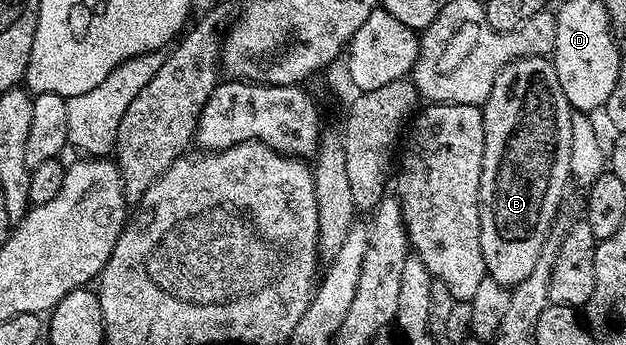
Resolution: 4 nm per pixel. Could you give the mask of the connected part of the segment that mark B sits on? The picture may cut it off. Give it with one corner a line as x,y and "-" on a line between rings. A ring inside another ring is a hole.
544,55
513,59
495,77
495,85
491,85
491,93
483,105
483,173
479,185
481,198
481,244
483,245
483,261
488,278
499,281
499,285
510,289
517,287
525,277
535,269
535,261
539,261
539,253
546,239
554,230
553,218
557,215
557,206
565,195
565,186
571,183
571,125
575,112
570,107
567,97
563,97
563,89
559,86
559,77
555,77
552,58

